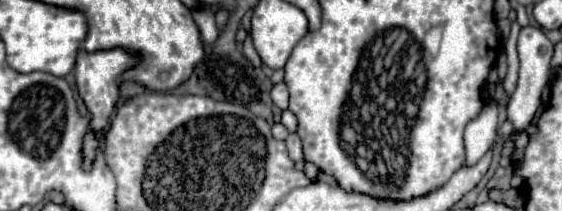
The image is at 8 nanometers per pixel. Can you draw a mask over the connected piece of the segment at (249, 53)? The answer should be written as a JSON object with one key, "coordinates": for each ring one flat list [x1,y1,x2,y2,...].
{"coordinates":[[248,34,246,40,243,43,243,54,255,67,260,67,262,65,262,61,258,53,256,52,250,34]]}

